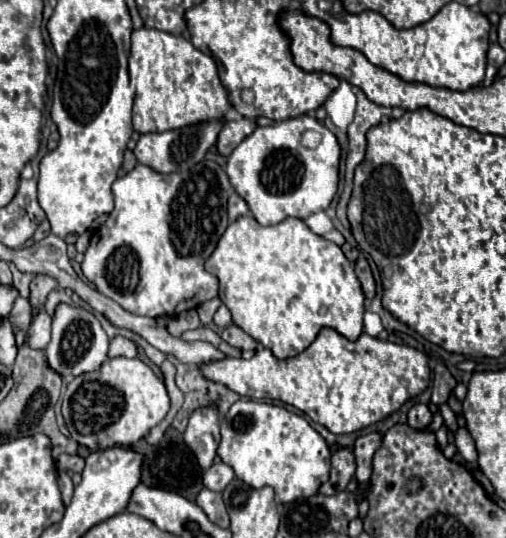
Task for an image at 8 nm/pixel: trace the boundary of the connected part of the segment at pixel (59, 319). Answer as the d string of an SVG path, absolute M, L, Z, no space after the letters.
M59 303L55 307L53 319L51 319L51 341L45 347L45 363L49 369L61 375L61 379L71 381L73 377L81 373L91 373L97 371L105 361L107 361L107 349L109 349L109 337L103 331L101 323L97 317L83 309L83 307L73 307L67 303Z

